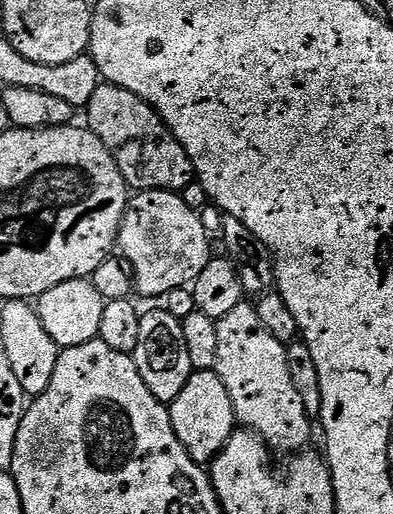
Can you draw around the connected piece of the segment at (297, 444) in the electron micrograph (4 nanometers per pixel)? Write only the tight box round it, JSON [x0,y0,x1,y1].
[213,303,313,454]

